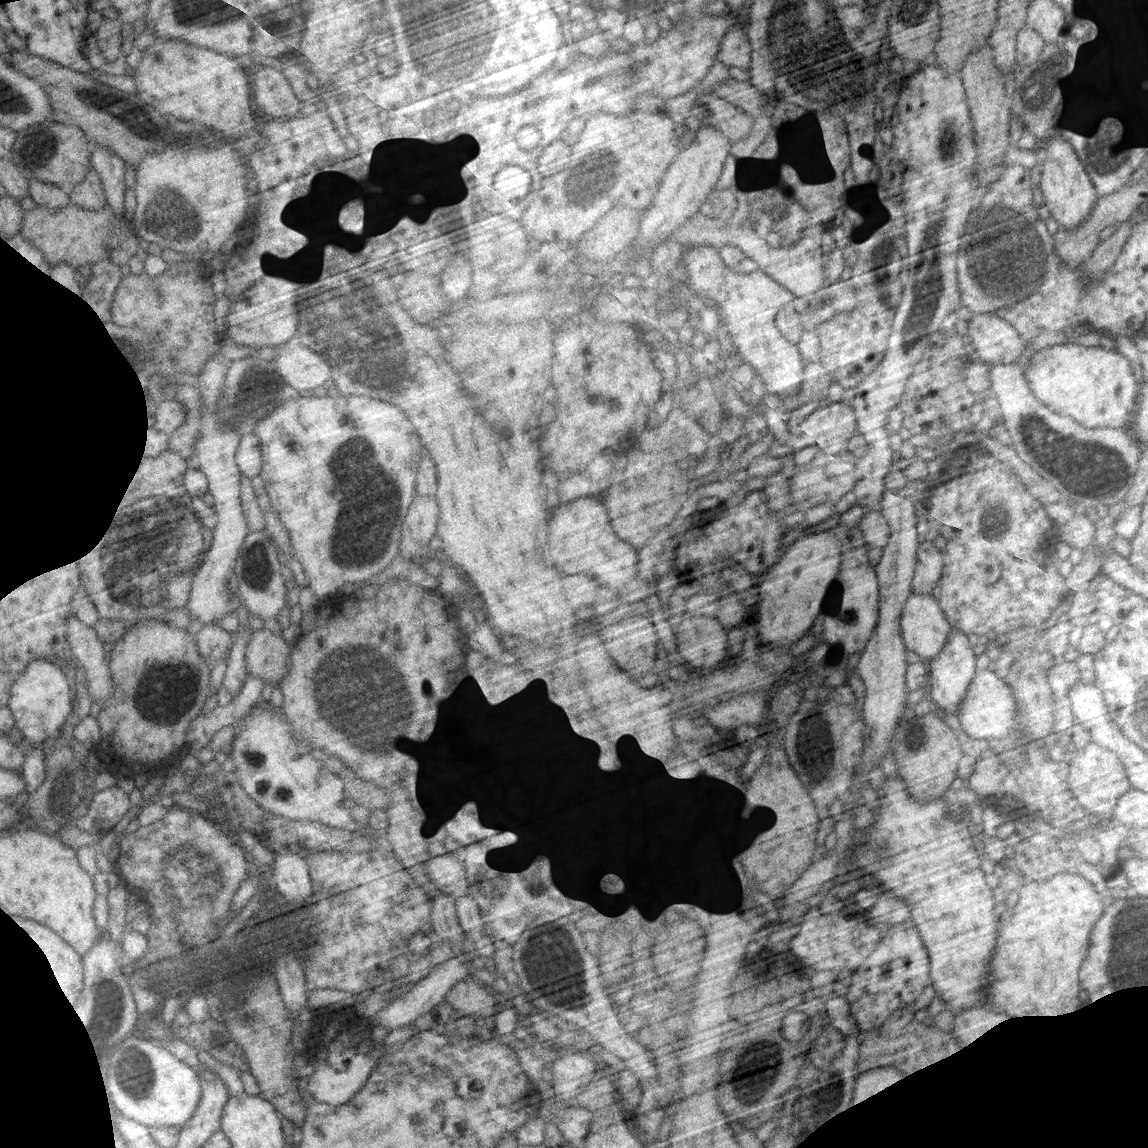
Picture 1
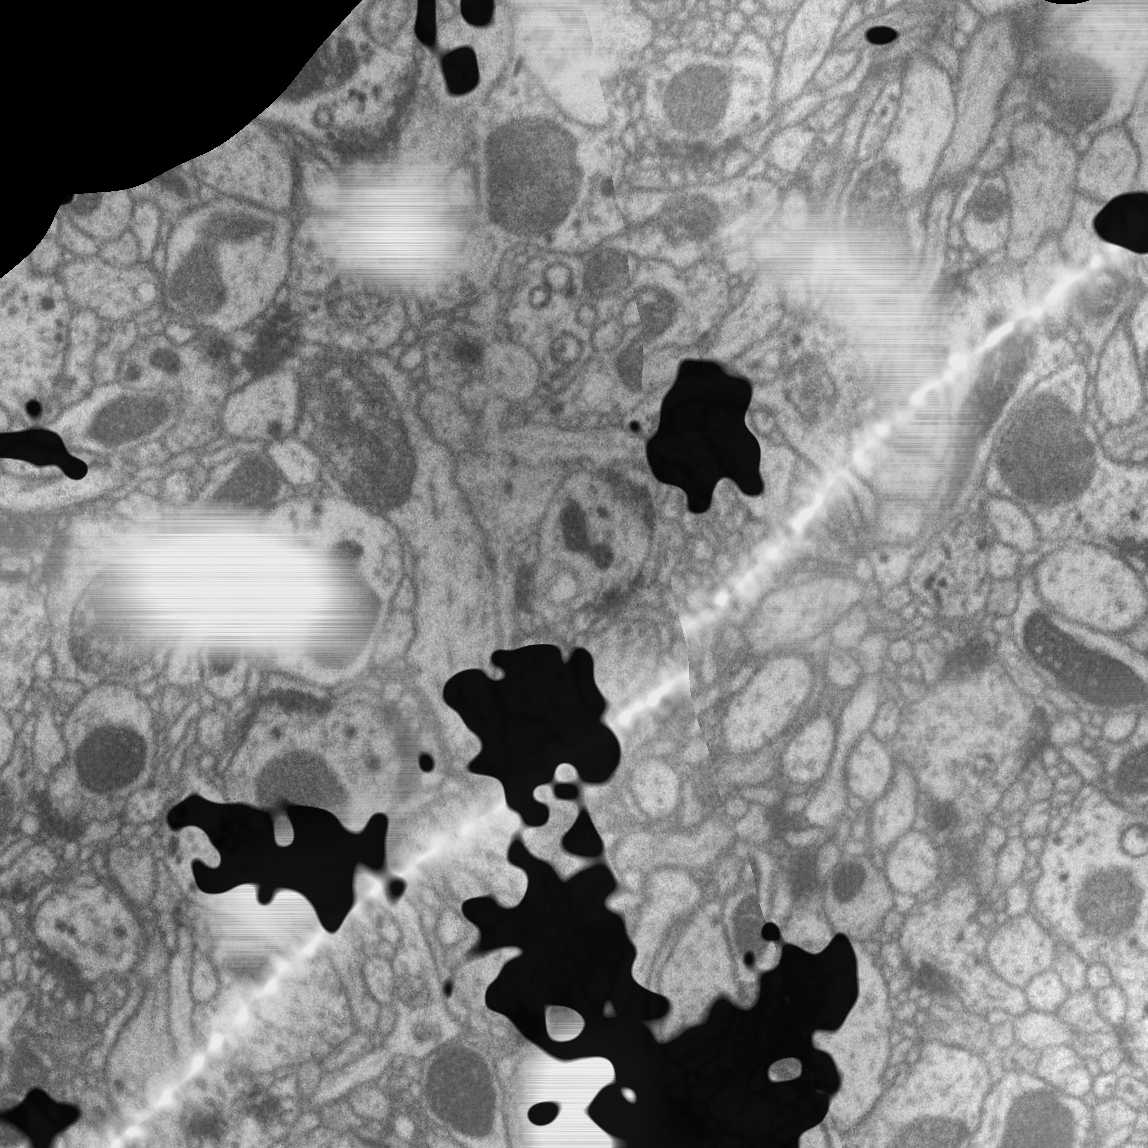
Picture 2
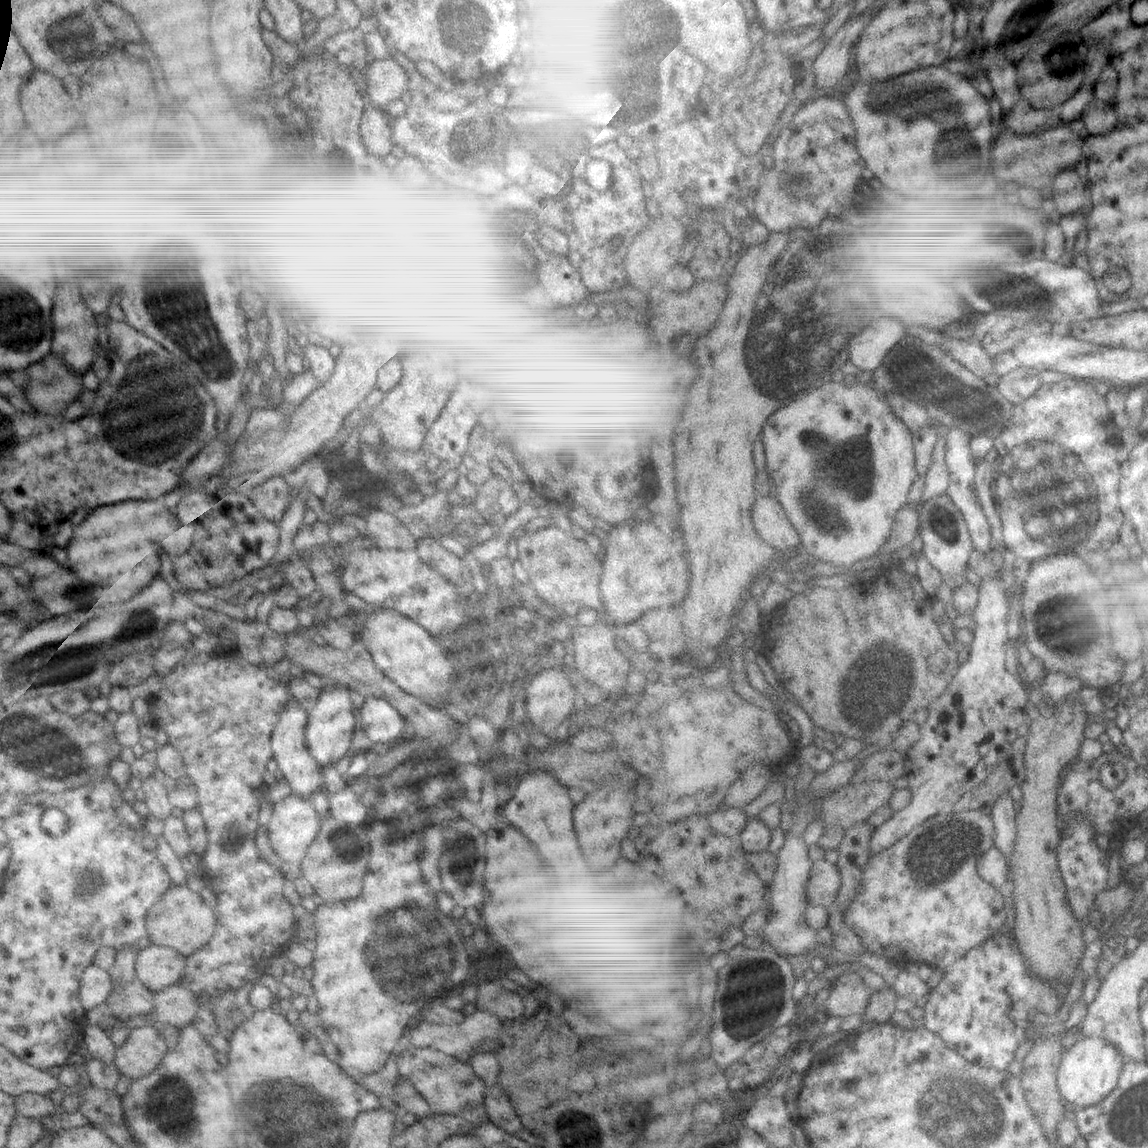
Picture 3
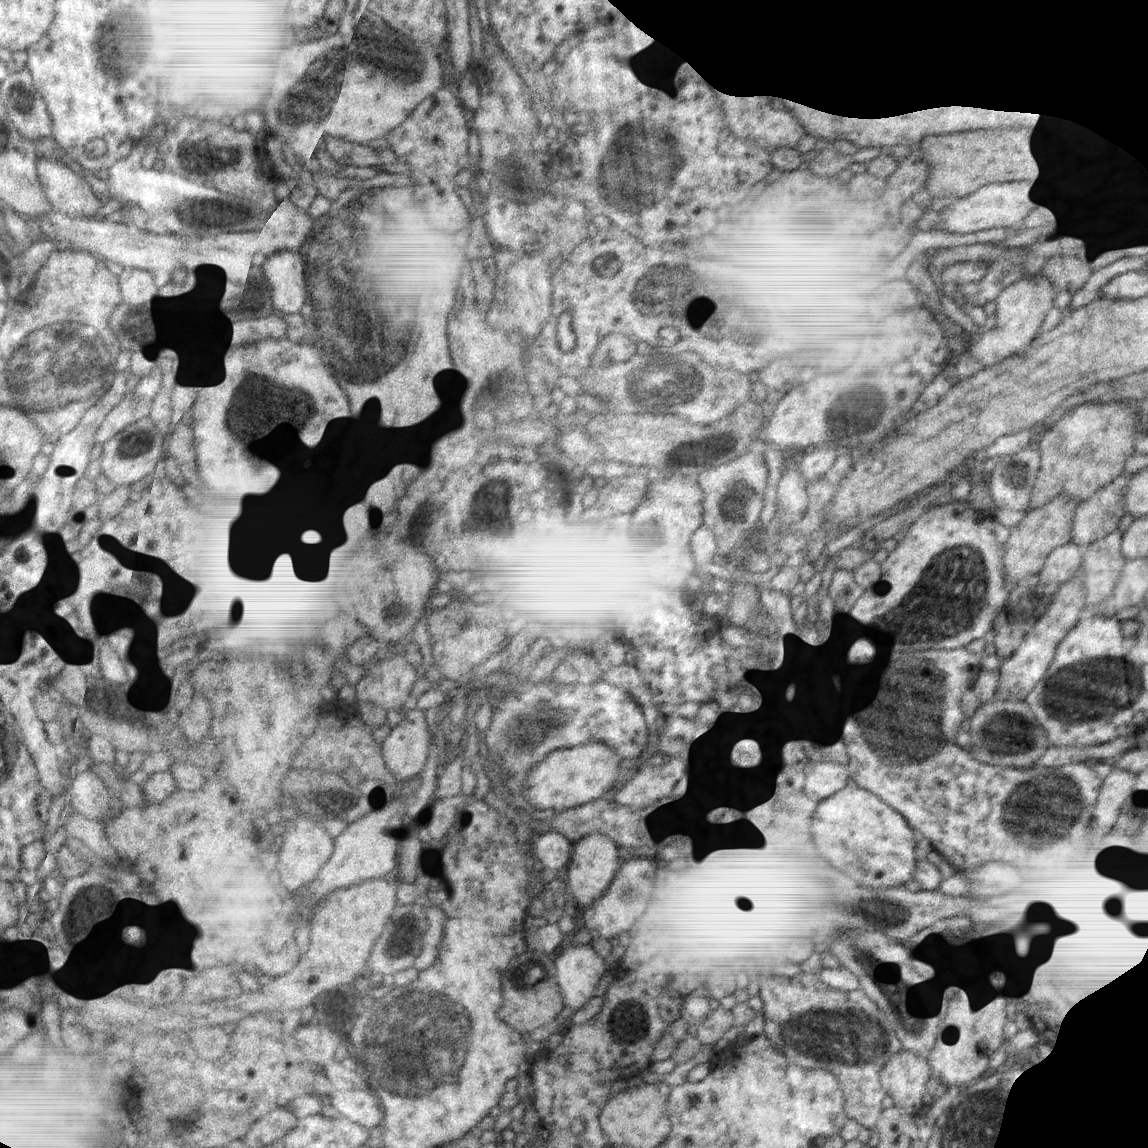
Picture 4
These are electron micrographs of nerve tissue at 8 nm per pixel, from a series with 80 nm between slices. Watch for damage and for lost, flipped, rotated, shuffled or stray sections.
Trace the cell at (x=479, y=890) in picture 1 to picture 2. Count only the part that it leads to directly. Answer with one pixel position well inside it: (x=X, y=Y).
(x=421, y=1024)

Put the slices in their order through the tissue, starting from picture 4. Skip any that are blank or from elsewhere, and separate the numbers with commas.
4, 3, 2, 1

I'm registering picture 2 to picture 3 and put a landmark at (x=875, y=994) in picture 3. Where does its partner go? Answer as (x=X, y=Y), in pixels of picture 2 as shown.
(x=339, y=1097)

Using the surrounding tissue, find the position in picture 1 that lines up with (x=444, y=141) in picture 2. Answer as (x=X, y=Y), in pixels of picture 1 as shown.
(x=353, y=1)

